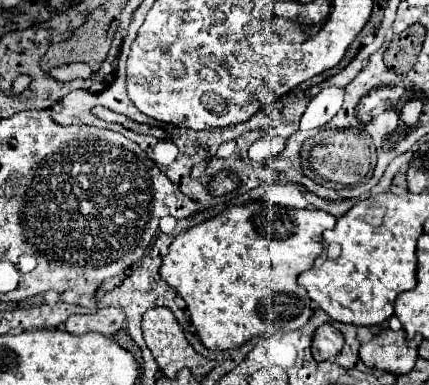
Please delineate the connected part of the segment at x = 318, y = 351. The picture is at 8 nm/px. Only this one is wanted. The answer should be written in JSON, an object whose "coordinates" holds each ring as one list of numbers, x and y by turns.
{"coordinates":[[329,323,321,325,315,335,313,335,313,343,311,343,311,351,313,357,321,363,321,361,329,361,333,359,341,349,343,349,343,335]]}

